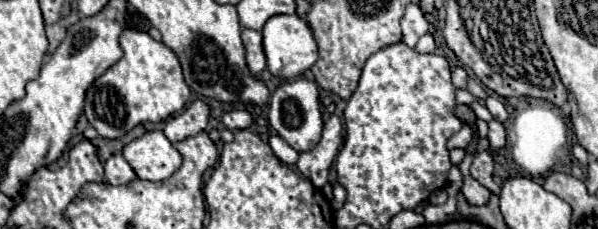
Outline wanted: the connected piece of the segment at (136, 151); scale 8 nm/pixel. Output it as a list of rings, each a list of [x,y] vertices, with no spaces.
[[[159,129],[147,131],[127,143],[123,147],[123,157],[133,167],[135,175],[147,181],[163,181],[181,165],[179,151]]]

